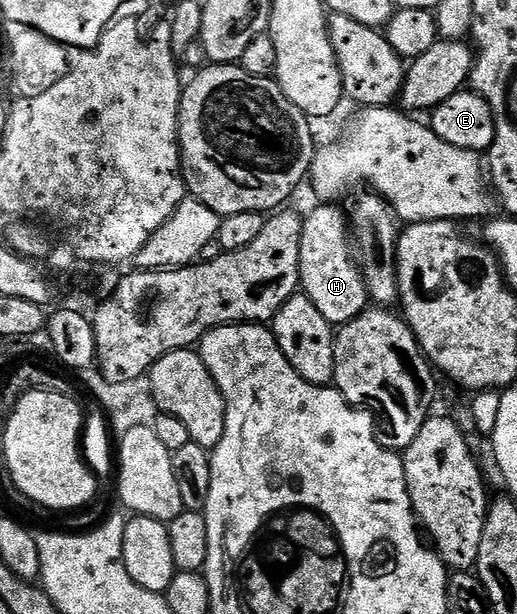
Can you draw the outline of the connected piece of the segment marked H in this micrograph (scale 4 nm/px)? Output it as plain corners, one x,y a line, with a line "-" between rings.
335,203
321,204
312,214
304,216
300,247
300,288
303,295
318,306
322,318
333,326
358,318
370,304
368,287
364,284
350,239
350,220
342,208

